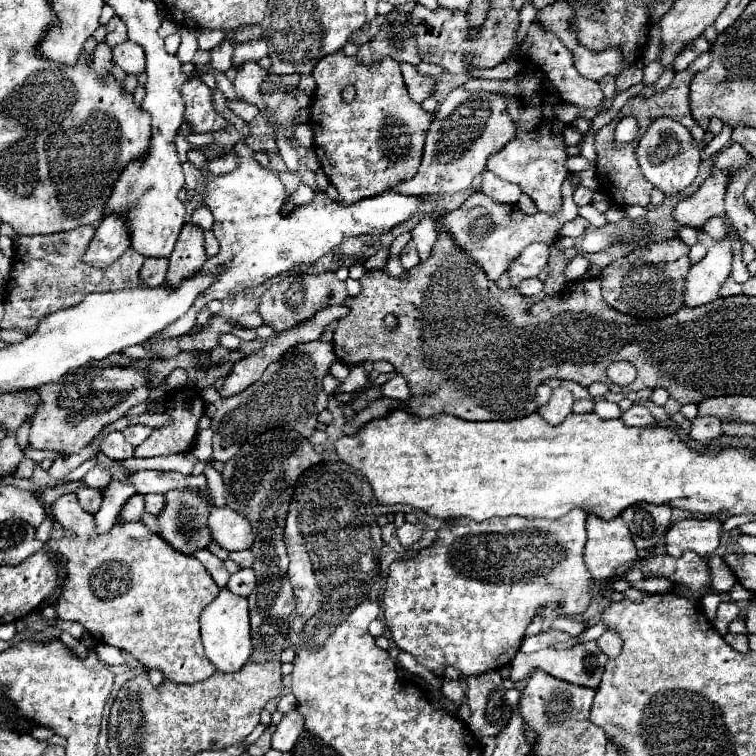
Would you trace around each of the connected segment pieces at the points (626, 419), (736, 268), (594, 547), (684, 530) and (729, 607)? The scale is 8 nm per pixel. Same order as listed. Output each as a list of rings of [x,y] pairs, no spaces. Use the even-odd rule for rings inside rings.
[[[633,405],[625,413],[621,413],[621,421],[629,427],[653,427],[653,425],[657,425],[655,417],[643,405]]]
[[[733,239],[733,247],[735,247],[735,253],[733,253],[733,265],[731,265],[731,277],[737,281],[737,283],[745,283],[751,275],[745,267],[745,263],[741,261],[741,247],[743,247],[743,241],[741,239]]]
[[[589,515],[587,519],[587,545],[585,545],[585,565],[593,579],[609,579],[619,567],[631,565],[637,559],[635,543],[629,535],[629,527],[621,517],[611,521],[599,515]]]
[[[681,519],[665,533],[667,553],[681,557],[685,551],[695,551],[709,557],[717,547],[723,533],[723,523],[717,519]]]
[[[723,601],[723,603],[719,605],[719,609],[717,609],[715,619],[713,619],[715,629],[717,629],[721,635],[725,635],[729,623],[731,623],[733,619],[737,619],[739,613],[741,613],[741,609],[739,609],[739,605],[737,605],[735,601]]]

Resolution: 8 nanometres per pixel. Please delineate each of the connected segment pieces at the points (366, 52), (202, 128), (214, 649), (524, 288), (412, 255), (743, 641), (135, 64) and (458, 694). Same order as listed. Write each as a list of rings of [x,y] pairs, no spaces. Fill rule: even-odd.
[[[391,13],[385,21],[381,33],[377,39],[365,43],[357,51],[359,63],[365,67],[379,63],[383,57],[391,57],[397,63],[409,63],[417,65],[421,63],[421,57],[415,49],[415,31],[409,25],[409,15],[403,13]]]
[[[193,77],[185,81],[181,97],[185,103],[185,121],[189,123],[191,133],[211,133],[229,127],[229,121],[215,111],[211,89],[203,81]]]
[[[223,587],[219,597],[213,601],[213,607],[207,607],[201,613],[201,637],[209,661],[223,673],[237,673],[249,661],[253,651],[247,597],[233,595],[227,587]]]
[[[525,279],[519,287],[519,293],[525,295],[525,297],[533,297],[539,291],[543,291],[543,281],[541,279]]]
[[[409,241],[405,247],[403,247],[403,251],[401,251],[401,263],[403,263],[403,267],[409,271],[409,269],[413,269],[417,263],[419,263],[419,255],[417,255],[417,249],[415,249],[415,243],[413,241]]]
[[[727,633],[727,635],[725,635],[725,641],[727,641],[735,651],[739,651],[739,653],[749,651],[749,639],[747,639],[747,635],[733,635],[733,633]]]
[[[125,41],[125,43],[117,45],[117,47],[113,47],[113,61],[127,75],[139,75],[139,73],[145,71],[145,53],[133,41]]]
[[[443,679],[443,685],[441,685],[441,693],[451,699],[455,705],[461,705],[463,697],[465,697],[465,691],[461,687],[459,681],[451,681],[451,679]]]

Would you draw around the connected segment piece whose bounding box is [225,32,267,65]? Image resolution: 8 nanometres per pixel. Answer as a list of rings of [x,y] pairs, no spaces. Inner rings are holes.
[[[229,32],[226,38],[235,47],[235,65],[243,65],[247,61],[259,61],[261,57],[267,55],[267,45],[263,39],[257,39],[257,41],[249,41],[249,43],[237,43],[233,37],[233,33]]]

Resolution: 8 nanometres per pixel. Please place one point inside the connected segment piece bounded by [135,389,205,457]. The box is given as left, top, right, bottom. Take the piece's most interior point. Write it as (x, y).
(185, 408)

